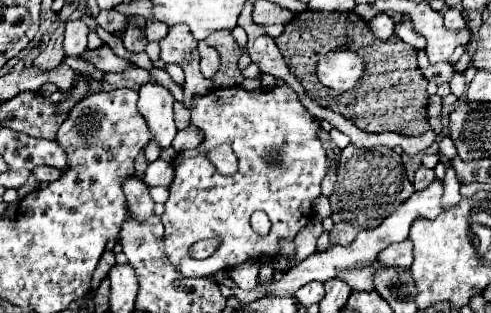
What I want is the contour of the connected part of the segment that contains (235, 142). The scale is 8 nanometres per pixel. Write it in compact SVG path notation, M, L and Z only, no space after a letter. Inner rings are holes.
M288 85L274 87L270 91L246 91L242 87L228 89L212 89L206 95L196 95L192 99L192 125L202 131L204 139L198 149L182 151L174 161L174 181L170 185L170 197L164 203L164 251L168 255L170 265L186 275L186 277L208 277L216 271L228 271L248 259L276 257L278 255L278 239L294 239L294 235L310 221L312 217L312 201L320 195L320 181L328 171L326 151L318 141L320 121L314 119L300 103L296 91ZM228 143L238 157L238 173L234 177L224 177L216 171L214 163L208 159L208 151ZM254 211L264 211L270 217L272 229L266 237L260 237L250 227L250 215ZM198 239L220 239L218 249L208 259L192 259L188 257L188 247Z

